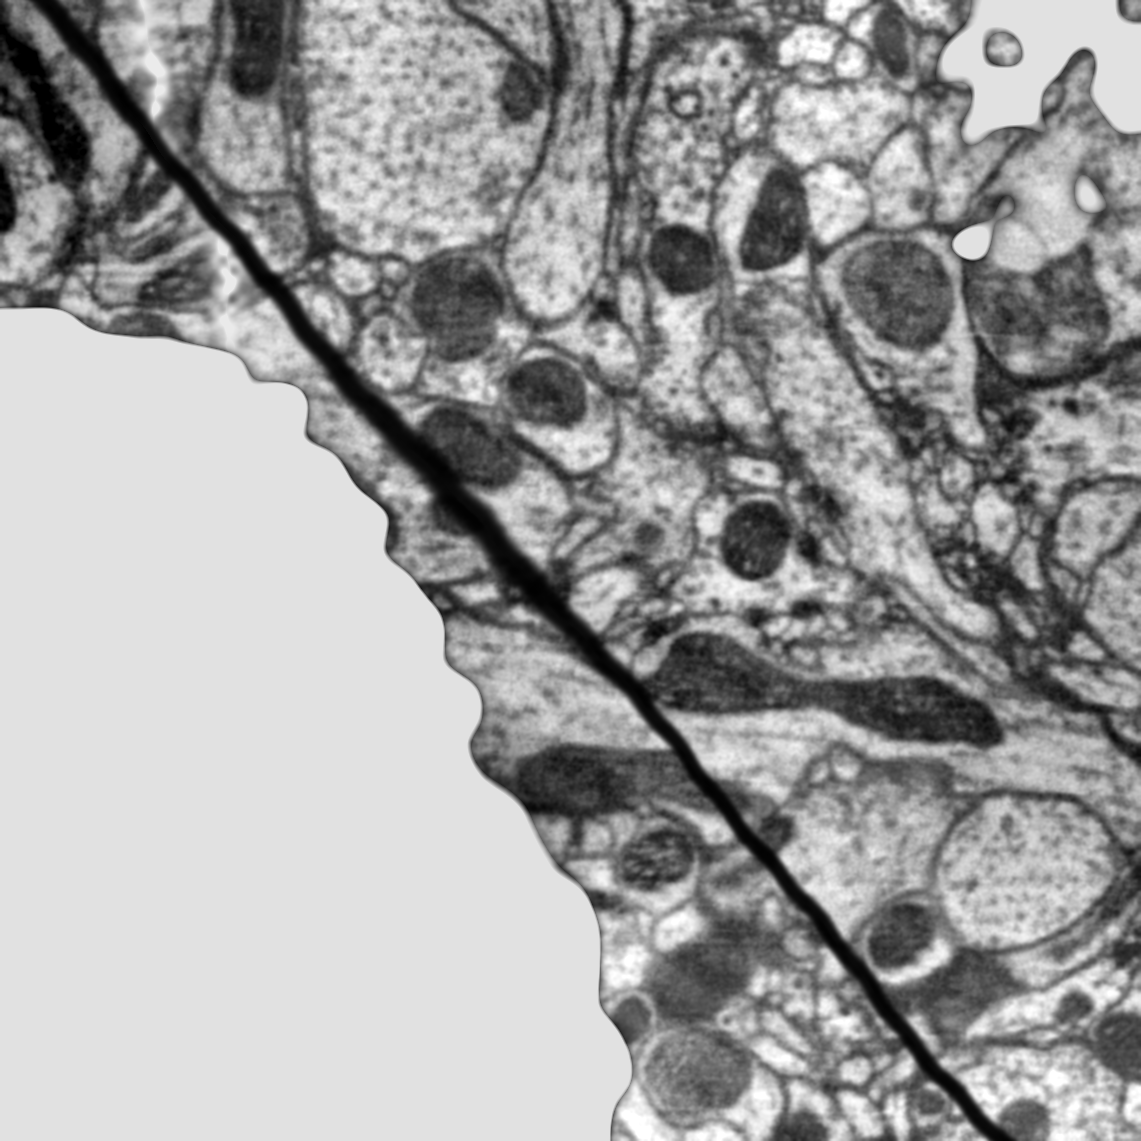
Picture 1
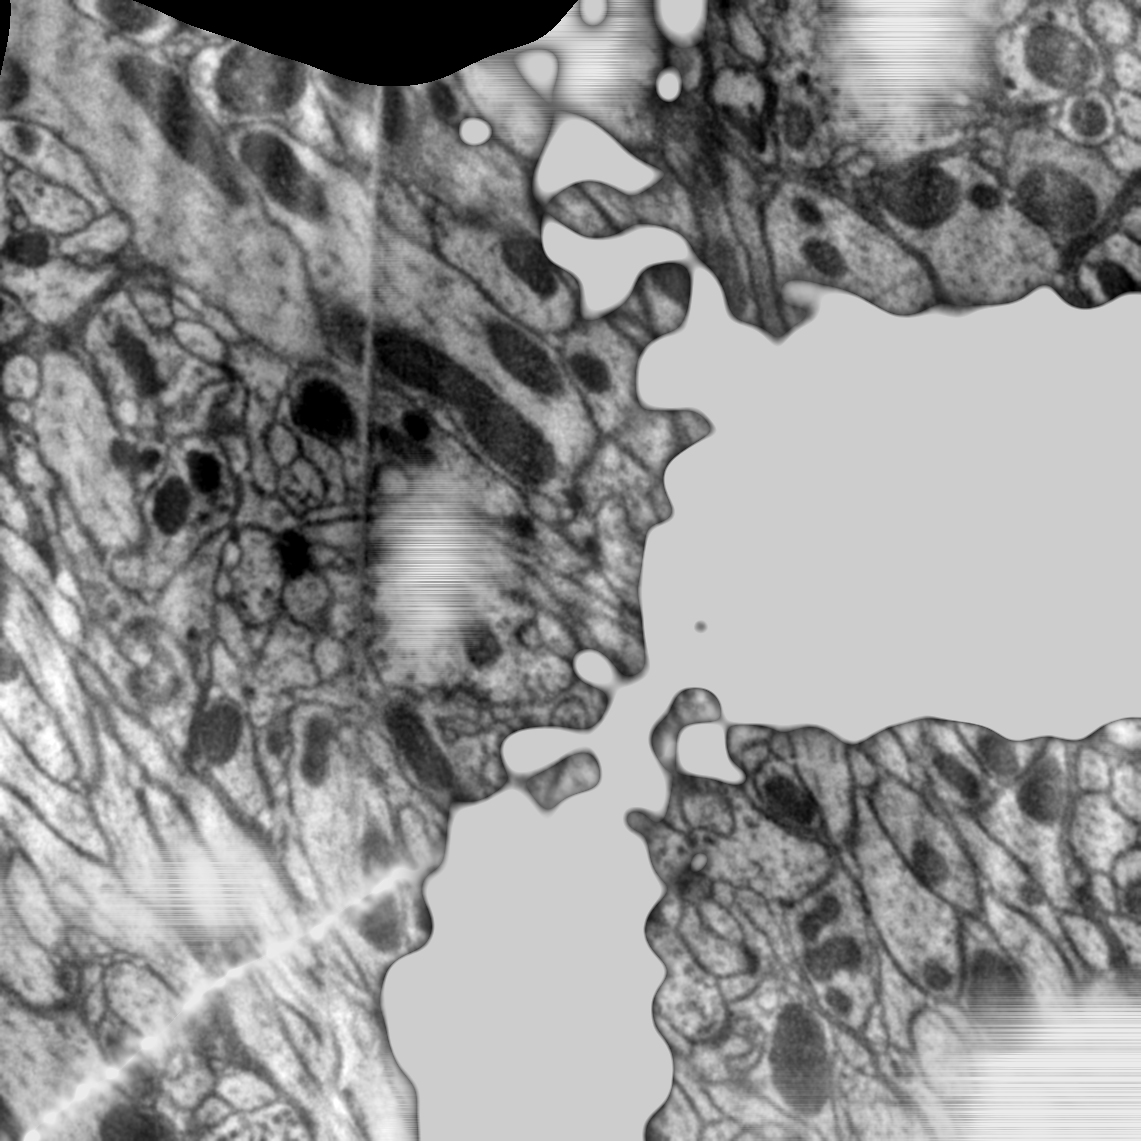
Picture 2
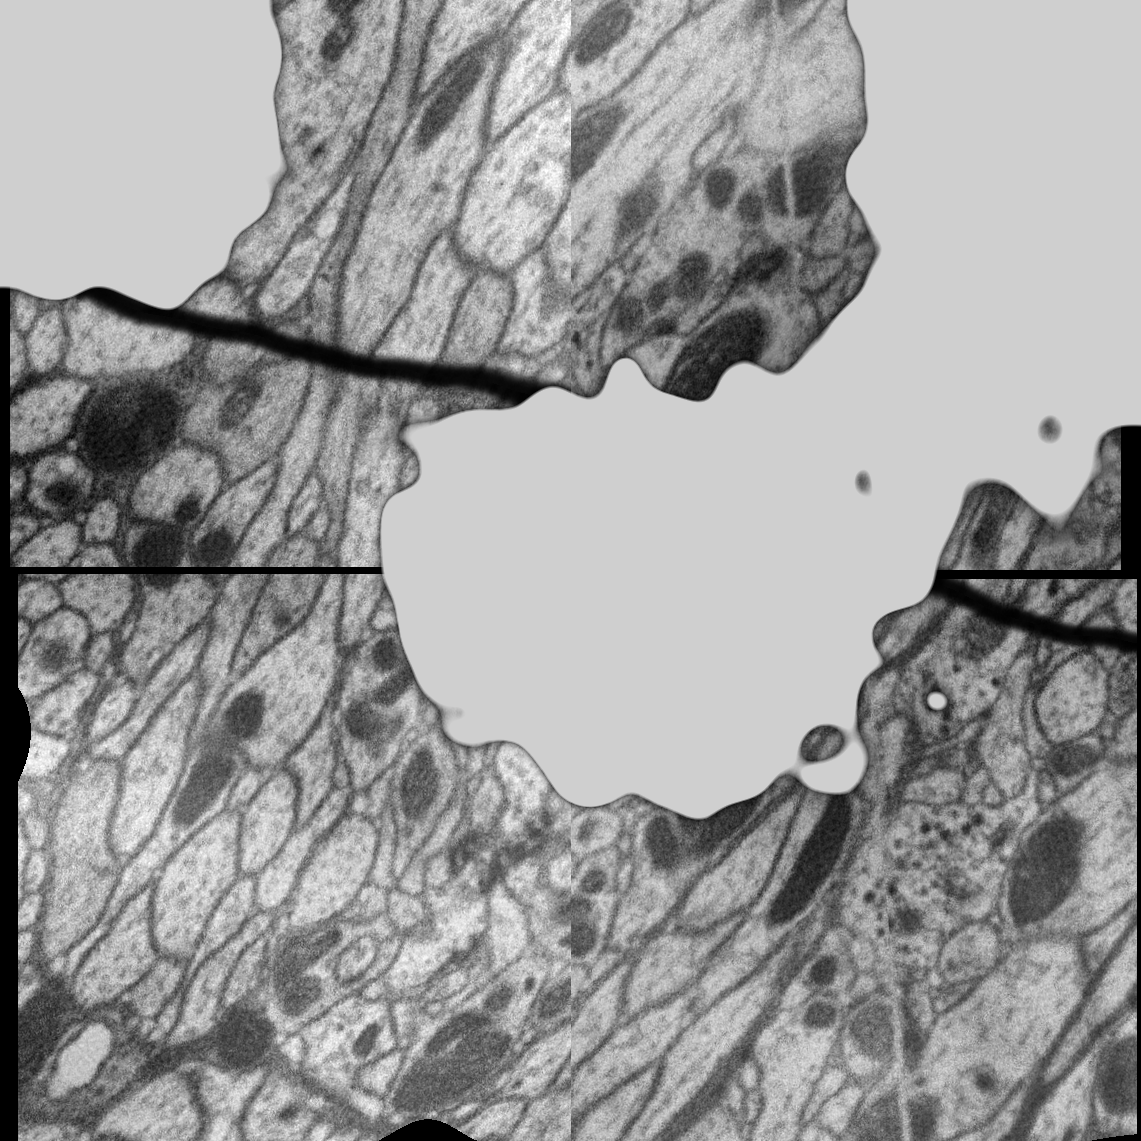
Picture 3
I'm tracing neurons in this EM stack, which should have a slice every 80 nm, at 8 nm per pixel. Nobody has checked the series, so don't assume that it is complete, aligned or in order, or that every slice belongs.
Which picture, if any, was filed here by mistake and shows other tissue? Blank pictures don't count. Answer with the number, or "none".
1

